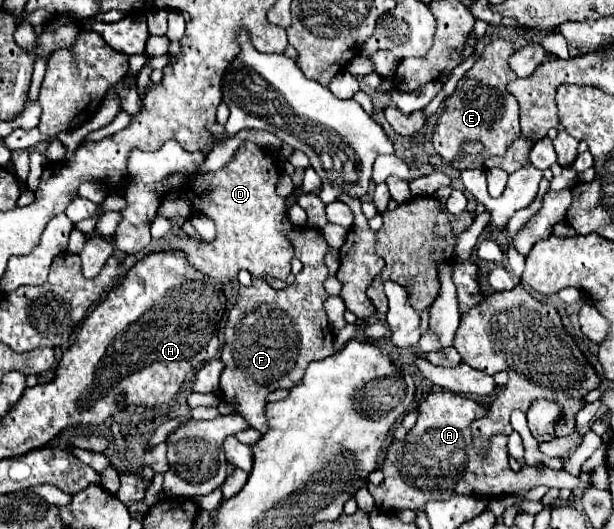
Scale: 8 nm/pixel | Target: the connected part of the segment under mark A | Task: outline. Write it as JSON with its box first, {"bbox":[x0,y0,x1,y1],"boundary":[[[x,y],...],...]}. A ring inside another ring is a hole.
{"bbox":[369,392,579,512],"boundary":[[[431,392],[419,406],[419,420],[407,432],[405,440],[397,440],[387,448],[381,472],[385,480],[381,486],[369,484],[369,492],[375,498],[375,506],[385,512],[399,512],[403,508],[425,510],[429,500],[445,500],[457,494],[477,494],[477,496],[503,496],[517,494],[523,490],[537,488],[541,484],[551,488],[577,488],[579,478],[563,470],[551,470],[549,466],[529,468],[523,466],[519,472],[509,468],[507,454],[507,434],[497,434],[489,438],[485,456],[473,446],[471,424],[487,416],[487,410],[481,408],[475,400],[457,396],[453,392]]]}

